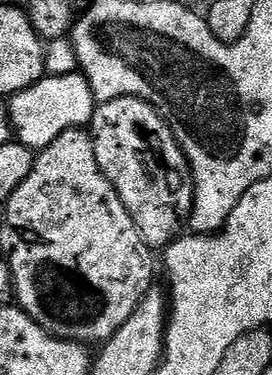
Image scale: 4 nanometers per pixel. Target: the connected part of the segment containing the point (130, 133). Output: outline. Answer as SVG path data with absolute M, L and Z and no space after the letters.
M118 97L97 106L90 134L94 157L98 157L102 173L122 197L122 205L126 205L126 213L130 213L144 244L163 249L181 238L192 216L196 186L192 184L188 158L182 153L172 126L159 111L141 99Z

